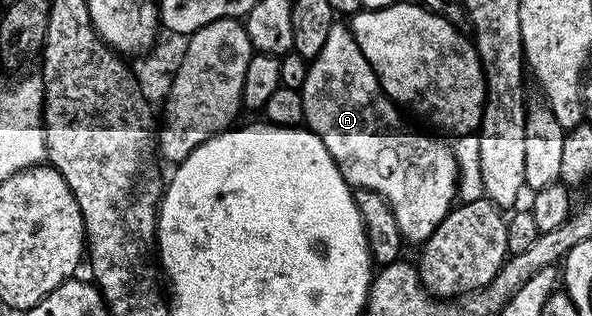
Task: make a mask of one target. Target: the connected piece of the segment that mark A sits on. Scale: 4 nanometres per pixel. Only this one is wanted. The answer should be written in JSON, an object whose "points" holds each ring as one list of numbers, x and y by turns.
{"points":[[335,23,332,31,328,31,328,40,324,43,320,55,316,55,313,61,309,62,307,78,300,90,303,101,303,115,305,128,311,129,314,134,324,143,324,147,328,147,328,155,332,155,332,159,336,163,336,167,340,167,340,175,344,175,344,179,355,190,367,189,368,191,376,191,388,203,388,207,392,207,392,215,396,215,396,223,400,226,400,235,403,242,423,243,429,239,434,231,438,228,441,221,449,215,451,209,454,208,459,200,458,195,458,164,454,158,454,150,449,144,445,145,442,141,437,141,434,137,429,137,426,133,417,133,412,126,406,125,406,121,401,117,399,106,395,105,385,93,378,83,378,77,372,71,372,67,368,63,368,59,364,59,364,51,360,51,360,47,356,47,356,39,350,34,349,28,345,24]]}

